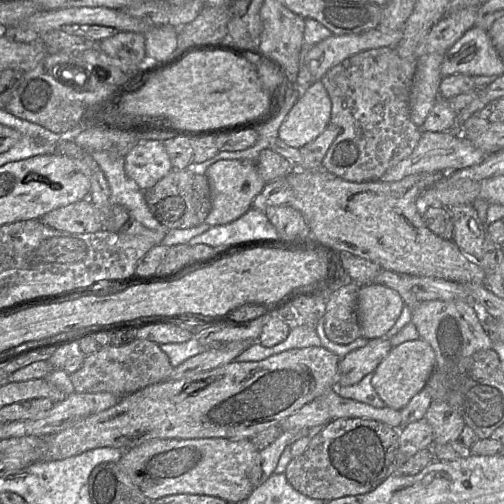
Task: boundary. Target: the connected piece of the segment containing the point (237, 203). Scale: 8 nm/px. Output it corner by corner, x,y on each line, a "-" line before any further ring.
219,160
205,173
211,190
211,210
205,220
210,227
231,223
245,214
254,198
262,191
265,182
260,177
256,163
242,160

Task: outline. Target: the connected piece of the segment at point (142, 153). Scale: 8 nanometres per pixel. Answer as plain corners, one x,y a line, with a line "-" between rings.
141,140
125,156
126,175
146,191
173,170
166,148
160,140

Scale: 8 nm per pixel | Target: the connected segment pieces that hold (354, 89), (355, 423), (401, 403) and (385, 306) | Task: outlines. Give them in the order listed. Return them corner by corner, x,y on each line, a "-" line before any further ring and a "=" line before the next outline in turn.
382,47
370,49
367,51
360,52
351,57
346,58
333,68
331,68
321,79
325,89
328,92
328,95
332,102
332,112
330,123
339,128
339,134
336,139
333,141
332,145
328,149
324,159
322,160
322,169
326,170
329,173
334,174
344,180
352,182
366,182
379,180
381,176
386,173
390,168
398,164
403,159
410,156
420,141
422,131
421,128
416,126
411,118
409,113
409,98
410,90
416,71
417,61
409,61
407,59
402,59
398,56
397,50
394,47
=
339,418
326,424
307,450
292,458
285,470
289,484
299,493
325,502
363,495
393,475
397,466
399,430
380,421
=
419,338
403,342
392,348
377,366
372,378
372,386
387,407
401,411
417,393
424,389
435,370
435,362
435,352
426,341
=
371,283
361,286
357,316
362,337
372,340
385,337
404,307
399,293
389,287

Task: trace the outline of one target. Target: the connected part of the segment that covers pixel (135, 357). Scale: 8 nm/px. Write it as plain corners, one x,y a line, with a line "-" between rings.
134,339
127,345
107,344
85,357
80,369
70,375
77,393
109,392
119,397
132,394
147,386
170,379
173,367
159,345
144,339

